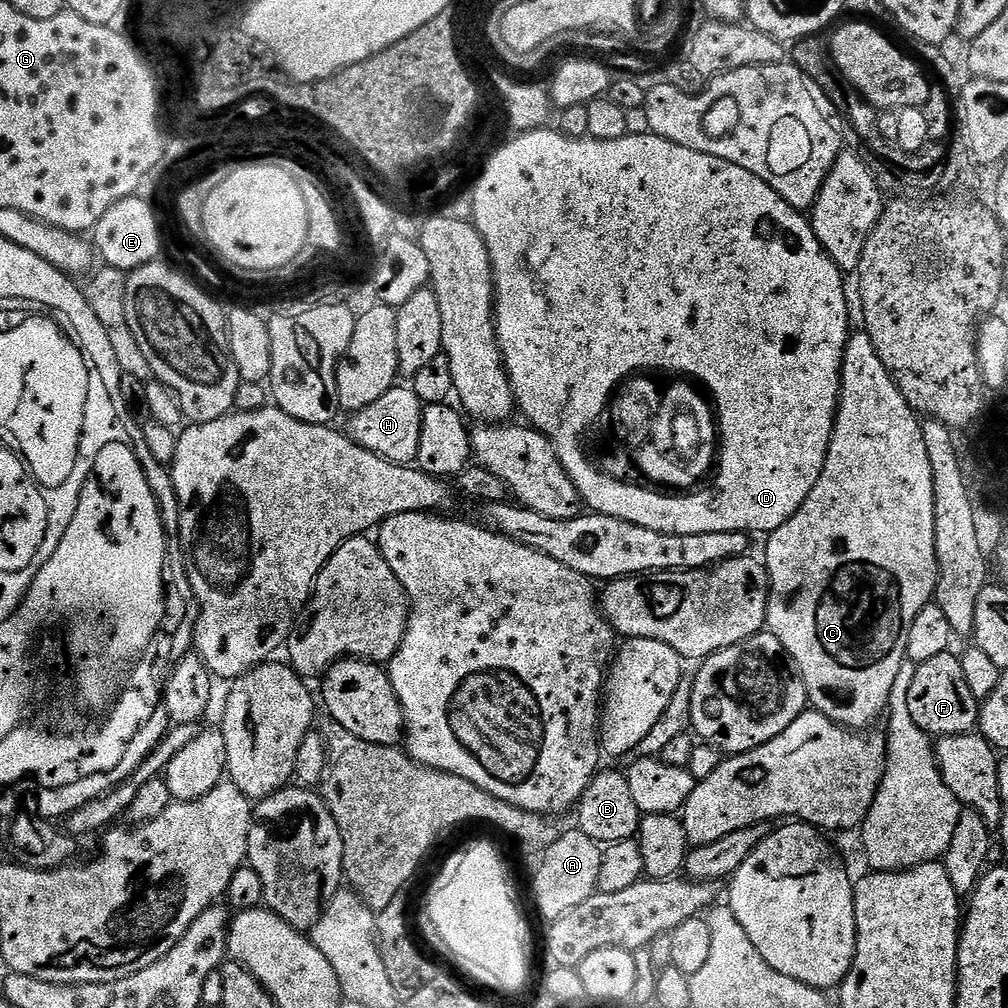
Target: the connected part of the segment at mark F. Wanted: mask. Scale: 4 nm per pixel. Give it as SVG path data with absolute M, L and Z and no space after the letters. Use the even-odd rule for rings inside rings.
M951 651L916 665L916 673L910 682L908 701L914 722L918 722L920 729L933 738L967 736L980 722L981 701L976 700L974 694L970 694L966 677L962 675L960 657Z

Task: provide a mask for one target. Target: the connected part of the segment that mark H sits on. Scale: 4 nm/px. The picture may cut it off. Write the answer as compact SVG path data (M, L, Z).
M411 386L391 388L378 402L351 413L352 420L346 427L352 441L395 464L411 465L418 454L418 438L422 438L423 402L414 394Z

